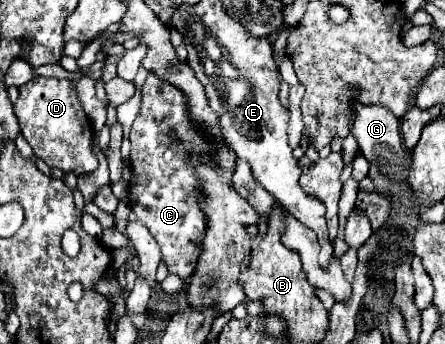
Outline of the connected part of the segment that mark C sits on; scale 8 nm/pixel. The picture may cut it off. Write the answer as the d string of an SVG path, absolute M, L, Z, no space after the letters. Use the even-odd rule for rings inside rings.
M150 73L140 95L140 111L130 131L130 167L134 173L132 181L128 183L130 207L138 221L144 223L158 241L168 273L188 279L194 273L206 231L206 217L198 205L200 181L188 163L188 155L208 153L214 145L198 129L192 129L186 111L186 99L180 89L160 81ZM170 133L178 135L178 143L168 137Z

